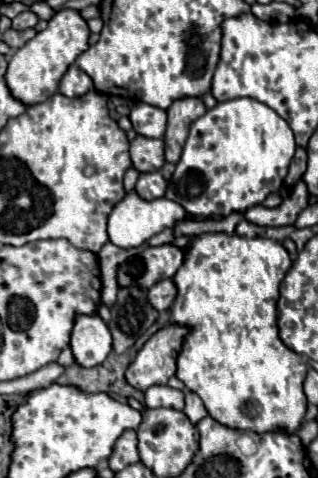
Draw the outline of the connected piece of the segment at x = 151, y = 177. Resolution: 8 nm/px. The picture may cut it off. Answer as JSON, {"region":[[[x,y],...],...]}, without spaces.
{"region":[[[160,172],[140,174],[140,178],[138,178],[138,182],[136,182],[136,192],[138,192],[144,200],[162,198],[164,192],[166,192],[166,180],[162,178]]]}

